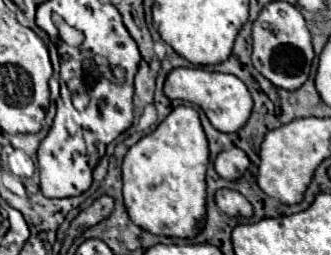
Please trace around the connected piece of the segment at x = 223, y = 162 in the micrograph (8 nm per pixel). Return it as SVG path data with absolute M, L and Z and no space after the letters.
M232 146L228 150L222 150L218 156L216 156L216 162L214 162L214 168L216 172L226 178L226 180L236 180L240 178L246 168L248 168L248 160L246 160L246 152L242 152L240 148Z

